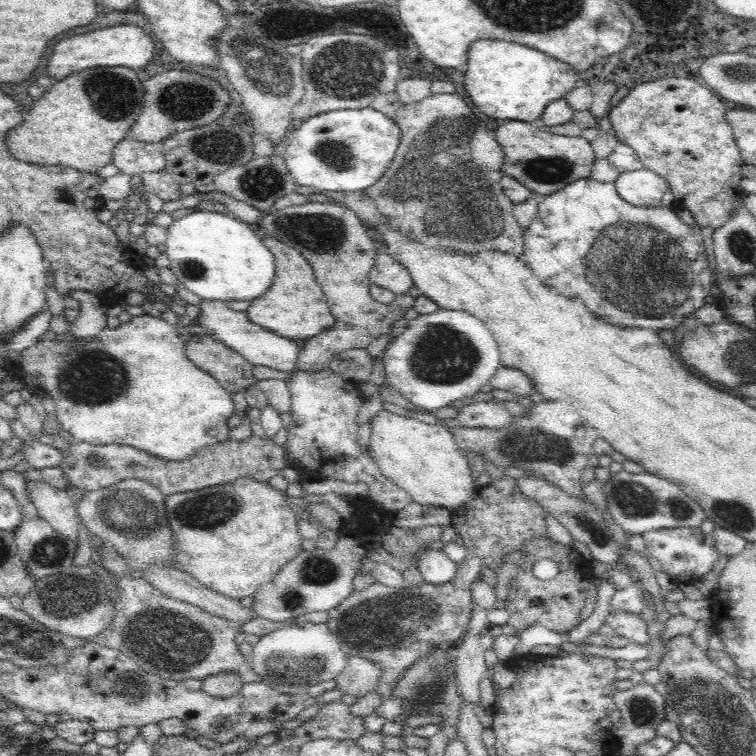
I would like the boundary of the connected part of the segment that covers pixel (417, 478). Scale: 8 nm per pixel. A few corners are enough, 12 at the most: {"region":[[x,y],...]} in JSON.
{"region":[[381,409],[379,472],[425,509],[453,511],[477,484],[452,433]]}

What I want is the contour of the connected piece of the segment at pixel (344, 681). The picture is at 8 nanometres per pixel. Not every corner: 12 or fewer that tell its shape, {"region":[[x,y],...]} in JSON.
{"region":[[349,655],[335,679],[342,692],[360,698],[380,688],[384,669]]}

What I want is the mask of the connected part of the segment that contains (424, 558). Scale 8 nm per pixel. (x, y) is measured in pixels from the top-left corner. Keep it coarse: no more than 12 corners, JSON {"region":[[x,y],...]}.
{"region":[[426,548],[417,566],[425,582],[442,584],[457,564],[443,549]]}

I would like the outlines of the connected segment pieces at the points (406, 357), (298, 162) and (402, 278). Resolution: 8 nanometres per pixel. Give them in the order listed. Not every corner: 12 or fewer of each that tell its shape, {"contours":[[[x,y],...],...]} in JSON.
{"contours":[[[440,308],[381,358],[385,385],[430,413],[501,365],[478,318]],[[370,106],[308,117],[283,157],[314,193],[386,172],[396,121]],[[377,254],[369,279],[397,295],[413,287],[408,270]]]}

